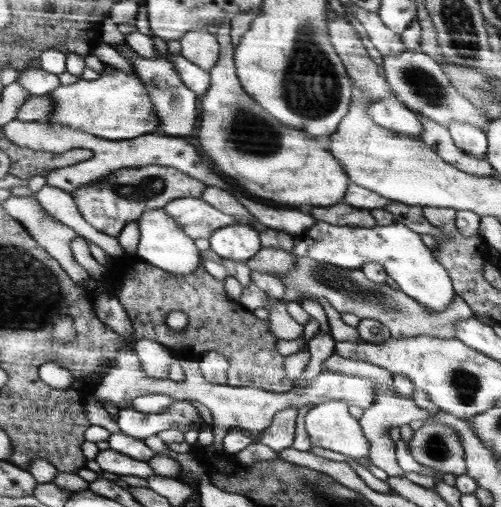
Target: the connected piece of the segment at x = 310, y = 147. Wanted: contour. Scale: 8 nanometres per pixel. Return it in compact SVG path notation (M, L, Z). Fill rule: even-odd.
M226 18L218 25L217 40L220 43L220 60L211 68L210 85L201 100L201 125L197 134L197 142L201 149L209 156L213 156L213 165L225 172L229 180L233 180L239 188L245 188L245 192L253 192L253 196L271 200L277 204L311 204L311 206L331 206L337 204L349 186L349 178L343 172L341 164L327 152L323 150L315 138L309 138L305 132L295 130L293 138L293 128L281 124L277 118L273 118L268 109L260 105L249 93L244 91L240 83L239 74L235 65L235 45L231 39L232 25L231 18Z

